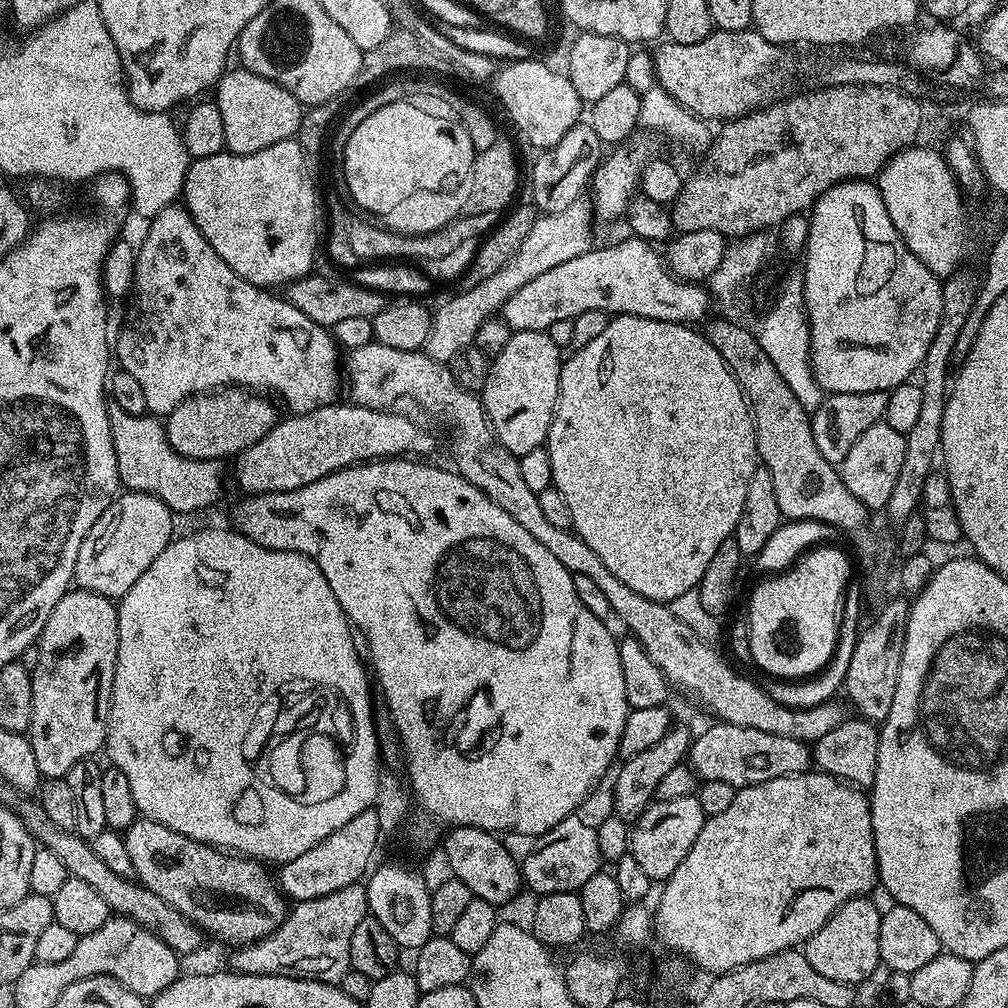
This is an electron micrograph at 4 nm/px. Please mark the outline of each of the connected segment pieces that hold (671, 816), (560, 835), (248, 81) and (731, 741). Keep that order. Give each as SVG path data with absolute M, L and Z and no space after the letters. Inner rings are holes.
M695 795L653 802L631 829L630 855L644 867L646 874L650 874L653 882L668 880L686 854L690 854L690 846L694 846L694 838L698 838L698 830L702 830L705 819Z
M573 814L567 816L558 826L554 826L546 834L535 837L532 849L522 856L522 880L525 885L528 884L536 891L537 897L546 894L558 894L559 892L579 892L582 886L586 886L589 878L594 878L602 870L602 857L598 848L598 834L595 827L584 820L579 820L579 815Z
M243 66L234 68L225 71L214 89L214 103L222 114L222 126L226 133L225 149L236 156L245 156L293 139L300 131L300 100L294 98L290 90L270 82L270 78L262 78Z
M712 722L701 736L699 733L693 739L686 760L701 781L730 782L730 786L738 790L770 782L770 778L809 771L814 764L812 748L798 742L798 738L782 738L779 734L750 730L750 726L734 726L723 722Z

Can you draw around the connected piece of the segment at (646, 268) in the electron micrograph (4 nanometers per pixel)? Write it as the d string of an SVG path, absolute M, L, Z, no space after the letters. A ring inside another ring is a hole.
M629 235L627 239L620 240L617 244L608 244L605 248L593 247L578 258L570 258L570 262L562 262L562 266L554 266L554 270L546 270L546 274L538 274L534 282L528 282L522 290L518 290L518 294L511 296L504 304L502 318L510 325L513 332L543 332L550 326L554 326L554 322L572 320L578 314L586 314L586 310L641 316L675 324L696 322L692 320L700 319L703 321L709 315L707 312L710 293L707 287L696 282L678 279L668 269L665 257L661 253L659 256L652 249L655 247L649 241L634 235Z

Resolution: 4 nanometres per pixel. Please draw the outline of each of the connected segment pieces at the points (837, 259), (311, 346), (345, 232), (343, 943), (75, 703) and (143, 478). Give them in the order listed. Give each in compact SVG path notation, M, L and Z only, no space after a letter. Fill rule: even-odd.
M871 179L843 180L840 184L830 186L810 209L808 221L808 241L802 253L804 259L804 309L808 315L810 326L810 358L812 373L825 393L845 392L846 394L870 394L871 392L889 393L900 384L907 384L920 371L920 363L926 358L926 350L930 350L930 342L934 342L934 334L938 334L938 326L944 318L942 310L942 280L929 270L908 248L898 234L898 230L889 221L886 202L882 198L879 187Z
M179 203L166 206L156 216L151 217L148 233L144 236L144 241L139 242L136 251L136 265L134 266L133 282L130 291L128 304L128 313L124 316L124 325L120 328L120 333L114 336L114 356L120 359L119 367L125 372L129 372L137 380L138 386L142 386L142 395L146 397L146 406L148 412L155 414L157 417L167 417L169 412L177 408L183 400L189 400L191 396L199 396L205 392L213 390L223 390L229 386L235 386L245 390L251 390L256 394L271 394L281 405L285 404L292 414L318 410L327 404L337 403L339 394L342 392L342 352L335 340L332 338L331 331L310 322L302 310L298 310L286 298L276 296L273 291L267 288L259 288L257 284L246 282L218 254L214 254L214 246L202 238L202 230L194 226L194 218L190 218L188 209Z
M344 208L334 209L332 225L328 228L329 253L327 252L332 263L341 269L351 270L373 262L407 262L415 264L417 268L423 268L433 282L459 281L476 256L480 243L490 231L489 225L484 225L484 222L478 223L475 216L460 216L450 227L432 232L428 236L400 236L397 232L376 224L351 216ZM451 236L452 248L447 248Z
M363 883L345 886L332 894L325 894L310 901L293 903L282 926L274 930L265 940L256 940L252 944L242 944L232 956L231 971L242 974L262 974L263 976L289 976L295 980L321 980L324 984L336 984L351 969L350 937L362 918L369 915L368 889Z
M69 590L64 597L50 610L50 618L46 618L46 626L40 631L38 641L41 658L38 660L38 668L32 673L32 726L30 739L34 746L34 758L38 761L38 770L44 780L58 780L67 777L70 766L77 762L95 757L100 747L105 747L108 737L110 713L112 711L112 687L114 686L114 670L120 662L120 614L117 605L107 596L99 596L93 592L83 590Z
M109 403L108 417L120 483L127 491L150 494L166 502L174 514L200 512L223 494L225 461L199 460L178 454L170 446L164 424L155 415L126 414L122 406Z

